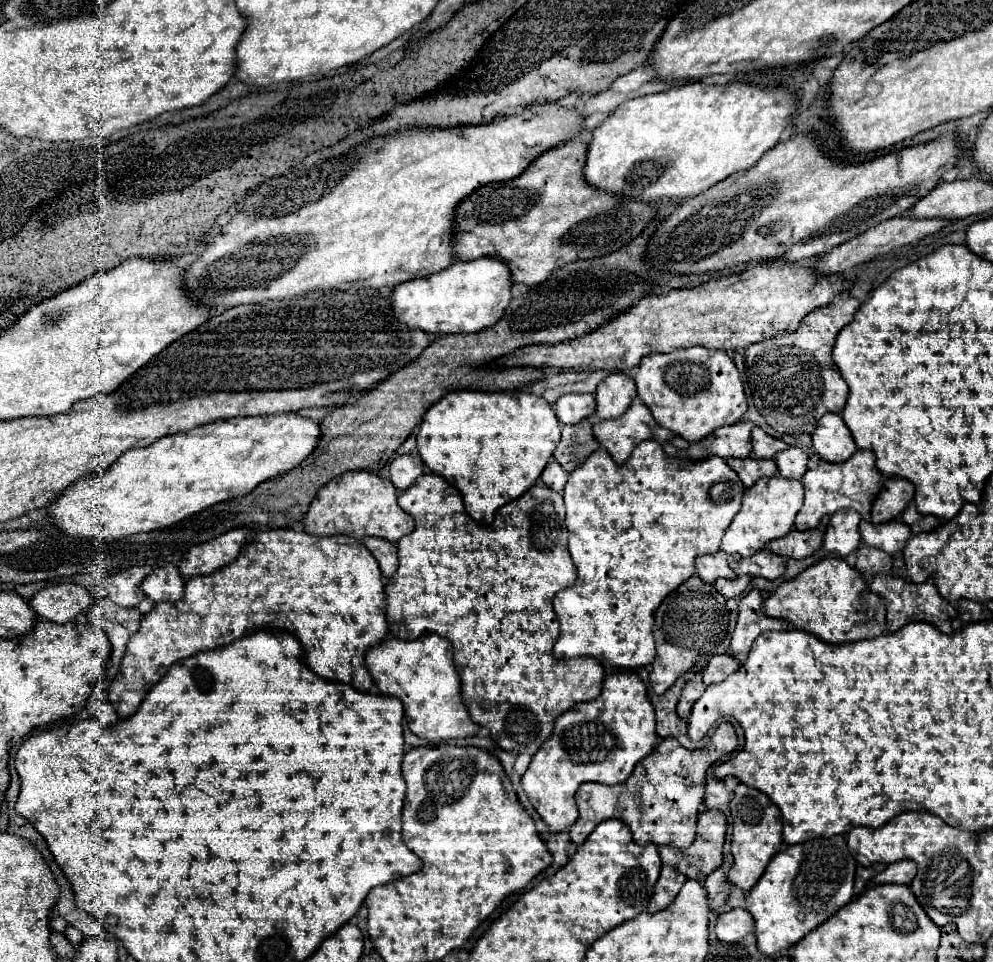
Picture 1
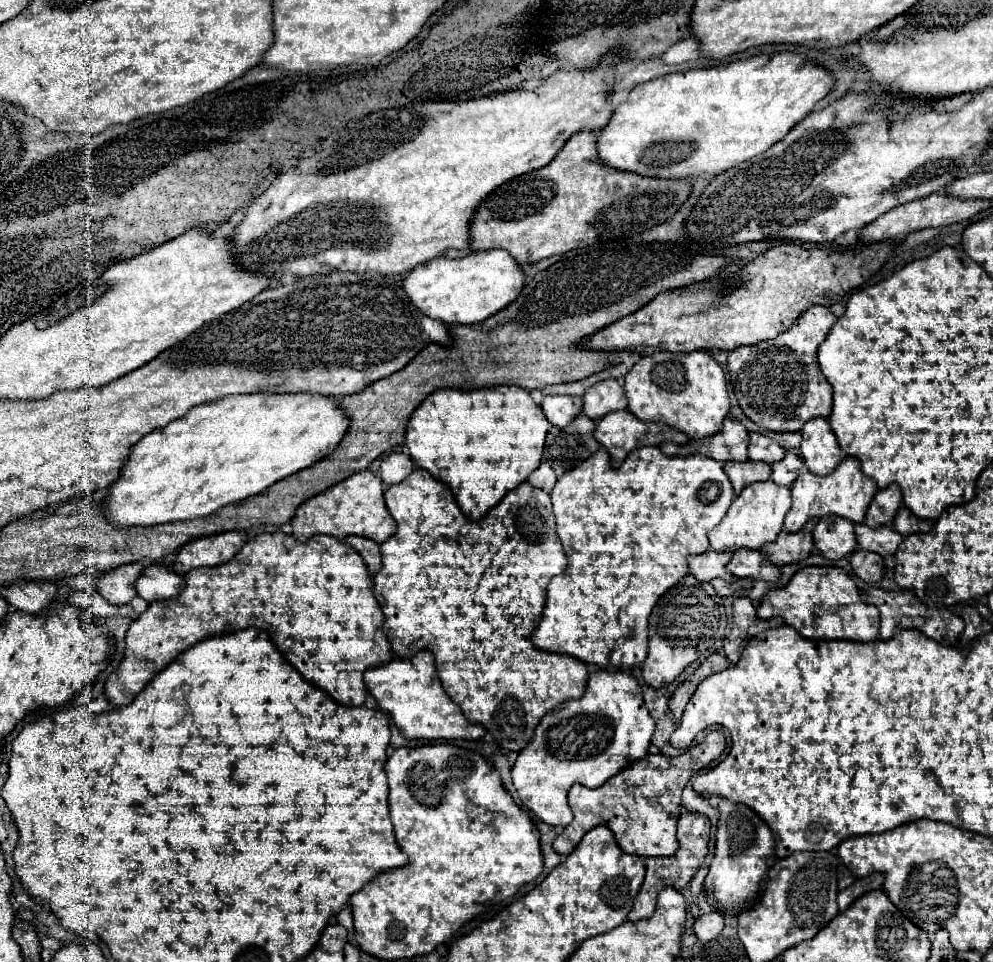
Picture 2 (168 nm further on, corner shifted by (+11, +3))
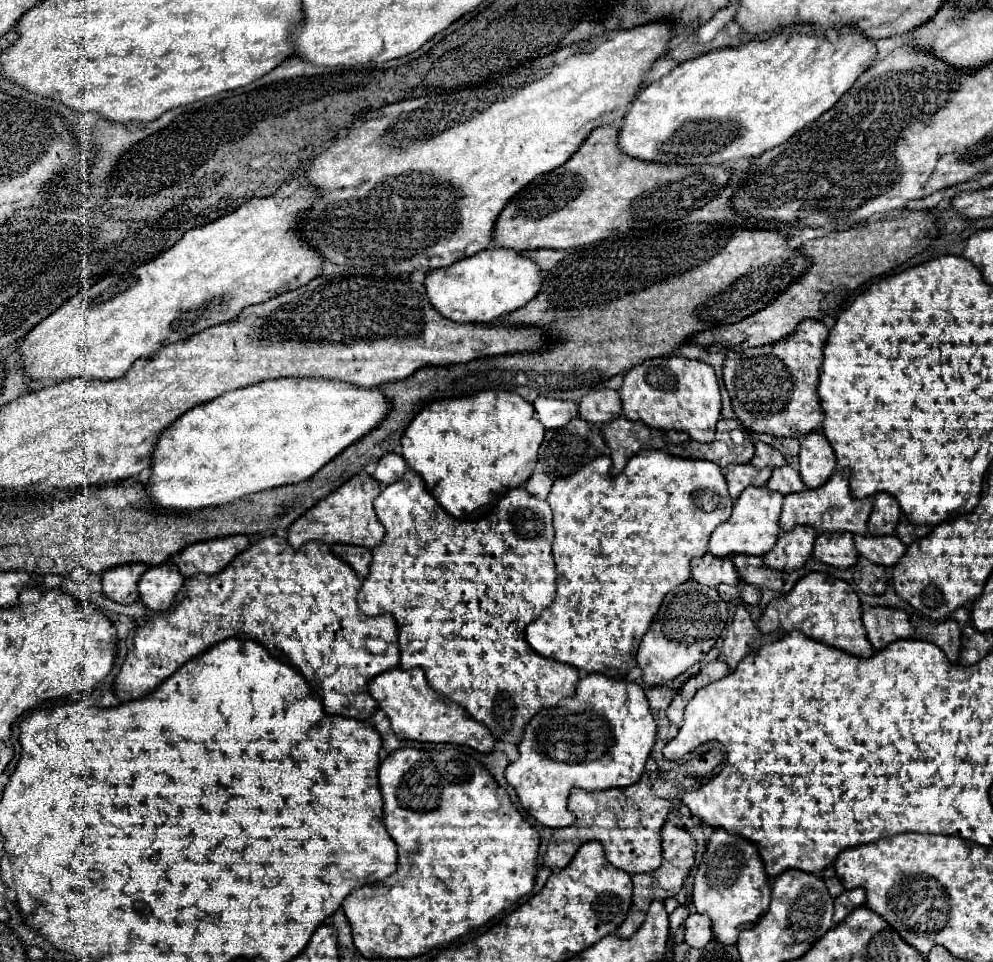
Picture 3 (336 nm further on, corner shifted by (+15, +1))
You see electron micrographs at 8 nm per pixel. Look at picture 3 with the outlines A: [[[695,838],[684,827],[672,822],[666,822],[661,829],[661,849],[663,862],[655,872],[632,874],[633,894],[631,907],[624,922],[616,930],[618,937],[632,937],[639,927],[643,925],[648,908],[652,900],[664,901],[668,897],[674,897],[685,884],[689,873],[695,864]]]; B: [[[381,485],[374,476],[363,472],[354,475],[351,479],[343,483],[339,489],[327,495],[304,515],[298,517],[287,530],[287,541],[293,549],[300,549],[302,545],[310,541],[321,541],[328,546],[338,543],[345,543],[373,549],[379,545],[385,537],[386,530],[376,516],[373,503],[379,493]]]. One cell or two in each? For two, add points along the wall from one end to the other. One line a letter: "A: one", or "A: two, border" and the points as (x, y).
A: one
B: one

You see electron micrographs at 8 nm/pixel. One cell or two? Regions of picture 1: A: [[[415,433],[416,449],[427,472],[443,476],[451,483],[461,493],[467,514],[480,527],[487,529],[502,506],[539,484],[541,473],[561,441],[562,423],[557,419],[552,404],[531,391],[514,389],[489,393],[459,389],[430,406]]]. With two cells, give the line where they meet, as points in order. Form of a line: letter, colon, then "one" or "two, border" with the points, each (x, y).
A: one

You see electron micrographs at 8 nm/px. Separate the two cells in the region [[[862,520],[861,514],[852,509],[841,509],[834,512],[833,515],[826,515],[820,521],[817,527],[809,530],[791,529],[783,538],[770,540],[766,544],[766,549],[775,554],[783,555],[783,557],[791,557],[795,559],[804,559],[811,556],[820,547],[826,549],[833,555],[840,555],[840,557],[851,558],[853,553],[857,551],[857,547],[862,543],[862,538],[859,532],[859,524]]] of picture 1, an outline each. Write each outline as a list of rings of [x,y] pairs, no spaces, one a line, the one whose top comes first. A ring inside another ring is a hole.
[[[841,509],[829,516],[823,545],[829,553],[851,558],[862,543],[859,532],[861,514],[852,509]]]
[[[828,515],[824,516],[817,527],[809,530],[791,529],[783,538],[770,540],[765,548],[786,558],[804,559],[809,557],[822,547],[828,519]]]

